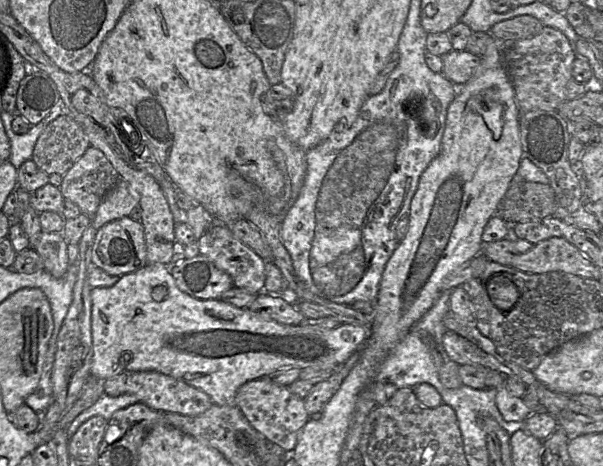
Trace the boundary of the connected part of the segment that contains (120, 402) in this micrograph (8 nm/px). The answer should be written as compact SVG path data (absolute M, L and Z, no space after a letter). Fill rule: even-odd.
M104 393L93 406L79 414L72 421L72 423L67 428L68 440L88 419L94 416L101 416L109 421L116 411L124 409L138 402L140 402L140 399L132 394L123 394L112 397Z

